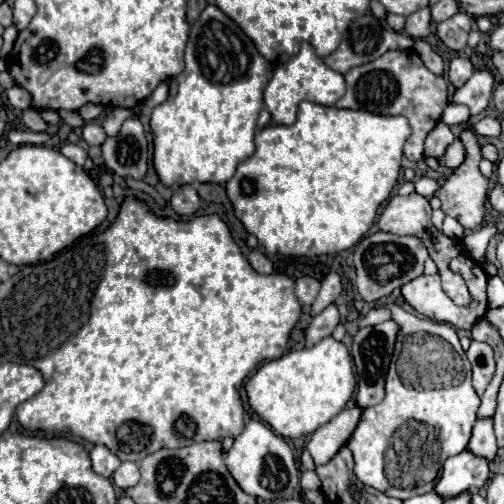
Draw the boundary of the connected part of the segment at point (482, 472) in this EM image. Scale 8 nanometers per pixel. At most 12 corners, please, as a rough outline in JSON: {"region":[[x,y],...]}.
{"region":[[472,451],[448,457],[440,497],[474,491],[490,479],[488,461]]}

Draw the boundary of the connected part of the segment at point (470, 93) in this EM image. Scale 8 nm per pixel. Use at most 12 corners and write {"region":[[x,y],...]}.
{"region":[[488,69],[454,91],[452,101],[472,115],[486,109],[496,79]]}

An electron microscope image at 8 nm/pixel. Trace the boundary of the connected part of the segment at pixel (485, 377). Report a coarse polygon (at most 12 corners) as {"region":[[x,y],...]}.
{"region":[[472,341],[466,357],[478,395],[494,375],[494,349]]}

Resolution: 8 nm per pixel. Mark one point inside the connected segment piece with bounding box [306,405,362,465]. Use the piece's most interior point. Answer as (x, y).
(326, 440)

